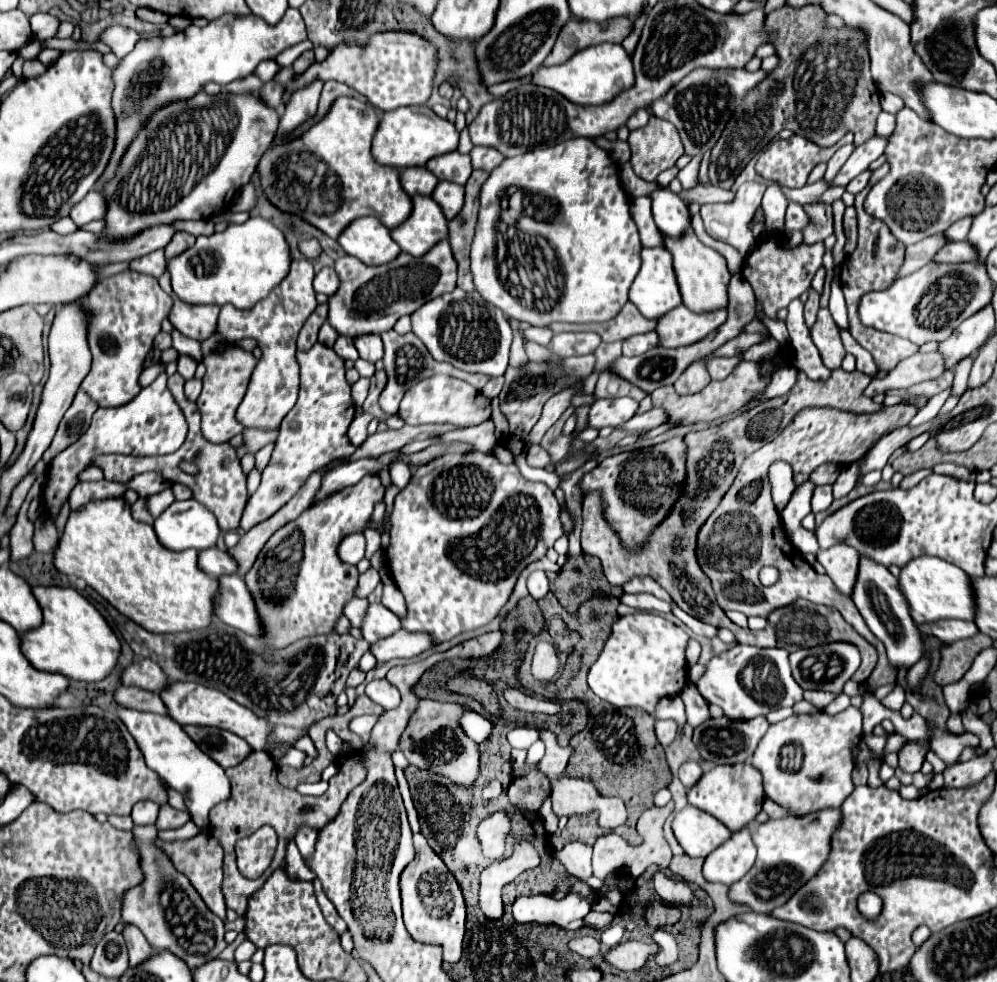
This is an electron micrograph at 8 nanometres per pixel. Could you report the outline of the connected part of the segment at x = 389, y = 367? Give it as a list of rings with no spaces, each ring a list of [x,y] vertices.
[[[388,330],[388,332],[382,332],[380,336],[382,336],[382,342],[384,342],[384,370],[386,370],[388,382],[386,382],[386,388],[380,394],[378,404],[388,416],[398,414],[398,406],[400,406],[400,400],[402,400],[404,392],[410,386],[414,386],[416,382],[420,382],[422,378],[428,378],[428,376],[434,376],[434,374],[448,374],[448,376],[466,380],[468,384],[476,386],[476,390],[482,390],[484,384],[490,380],[490,376],[486,376],[486,374],[468,374],[464,370],[456,370],[454,366],[448,366],[448,362],[436,362],[432,358],[432,354],[428,354],[428,348],[412,332],[400,336],[394,330]]]

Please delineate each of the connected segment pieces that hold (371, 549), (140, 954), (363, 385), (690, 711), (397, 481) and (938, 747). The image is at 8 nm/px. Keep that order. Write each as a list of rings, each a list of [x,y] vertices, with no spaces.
[[[366,529],[363,534],[366,538],[366,552],[364,558],[370,560],[373,554],[382,547],[381,535],[373,529]]]
[[[124,924],[124,932],[122,932],[128,952],[130,952],[130,966],[136,966],[140,962],[144,962],[148,956],[152,956],[152,948],[148,946],[144,934],[140,934],[140,930],[136,930],[136,926]]]
[[[360,378],[356,384],[352,384],[352,398],[356,402],[356,406],[362,406],[366,394],[368,394],[368,386],[370,386],[370,380],[368,378]]]
[[[688,684],[688,686],[684,688],[684,692],[680,694],[680,698],[684,700],[686,716],[688,716],[688,724],[690,724],[692,728],[704,724],[704,720],[710,720],[708,704],[706,704],[706,700],[700,696],[700,692],[696,690],[694,684]]]
[[[398,462],[398,464],[394,464],[390,468],[390,478],[392,478],[394,486],[402,490],[402,486],[406,486],[410,482],[410,478],[412,478],[412,468],[402,464],[402,462]]]
[[[934,728],[934,736],[930,744],[932,744],[932,752],[936,752],[946,762],[946,766],[952,766],[958,762],[966,746],[978,746],[978,736],[970,732],[954,736],[954,734],[944,734],[942,730]]]

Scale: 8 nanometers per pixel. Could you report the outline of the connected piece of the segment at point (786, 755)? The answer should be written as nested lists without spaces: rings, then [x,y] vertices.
[[[848,706],[838,714],[800,714],[776,722],[760,740],[752,766],[764,776],[764,792],[768,798],[802,816],[828,806],[842,806],[854,790],[850,780],[854,762],[852,748],[862,740],[862,712]]]

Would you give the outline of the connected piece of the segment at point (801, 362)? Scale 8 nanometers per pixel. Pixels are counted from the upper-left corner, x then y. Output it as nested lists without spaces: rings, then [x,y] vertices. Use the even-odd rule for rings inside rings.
[[[794,300],[788,306],[786,324],[791,340],[792,364],[810,380],[826,380],[832,374],[832,370],[828,370],[824,362],[820,362],[820,352],[808,334],[808,326],[804,324],[802,306],[804,304],[800,300]]]

